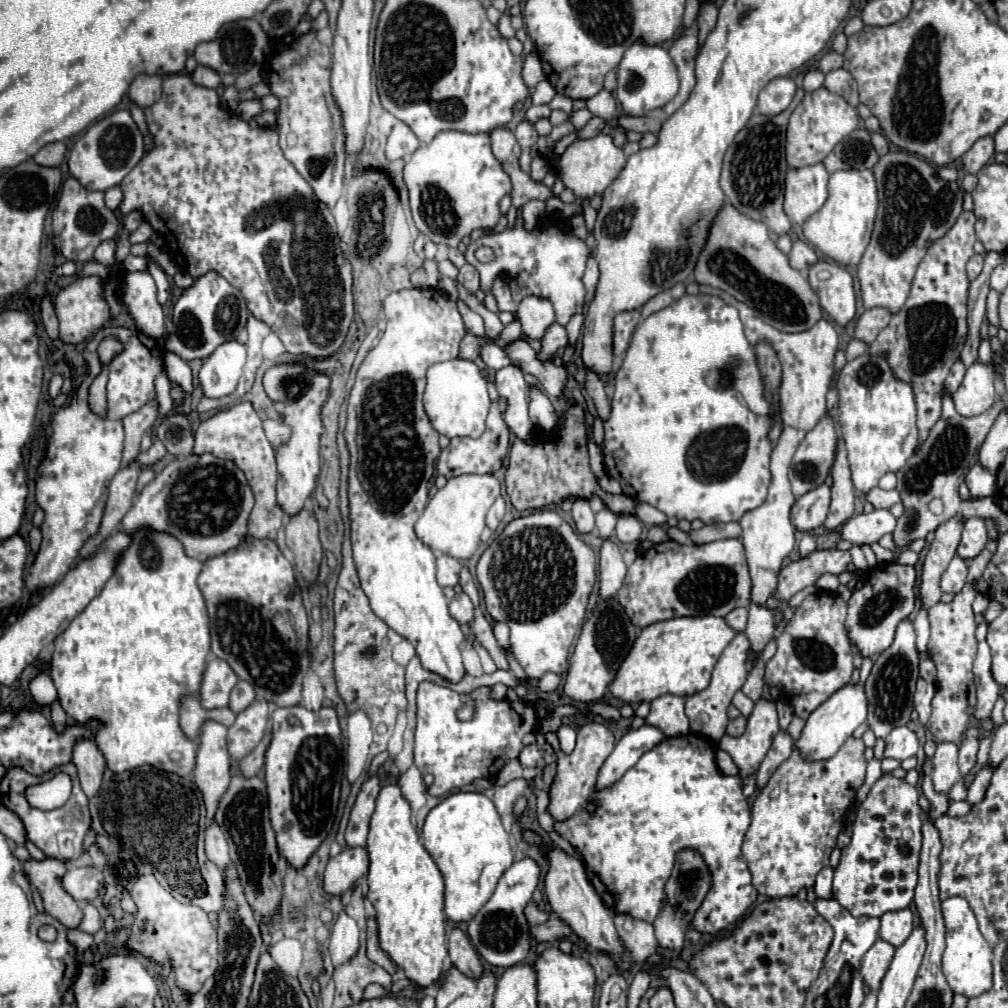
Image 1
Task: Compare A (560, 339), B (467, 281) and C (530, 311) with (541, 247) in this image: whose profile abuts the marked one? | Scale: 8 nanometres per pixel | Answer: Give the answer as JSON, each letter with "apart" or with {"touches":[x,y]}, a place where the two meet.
{"A":{"touches":[560,323]},"B":{"touches":[478,276]},"C":{"touches":[542,297]}}

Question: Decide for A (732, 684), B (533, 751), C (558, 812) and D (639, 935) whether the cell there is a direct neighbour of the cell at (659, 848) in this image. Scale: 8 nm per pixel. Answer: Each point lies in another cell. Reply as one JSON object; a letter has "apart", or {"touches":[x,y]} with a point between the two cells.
{"A":{"touches":[704,736]},"B":"apart","C":{"touches":[570,815]},"D":{"touches":[634,917]}}

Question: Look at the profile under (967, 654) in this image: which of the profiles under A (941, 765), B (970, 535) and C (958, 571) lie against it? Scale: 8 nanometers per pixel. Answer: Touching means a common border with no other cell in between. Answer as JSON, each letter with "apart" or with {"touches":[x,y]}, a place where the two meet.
{"A":{"touches":[948,740]},"B":{"touches":[979,552]},"C":{"touches":[965,580]}}

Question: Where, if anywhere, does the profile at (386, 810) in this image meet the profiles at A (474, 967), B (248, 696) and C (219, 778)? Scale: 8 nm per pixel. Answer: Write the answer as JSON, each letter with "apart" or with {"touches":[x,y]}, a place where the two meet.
{"A":{"touches":[446,945]},"B":"apart","C":"apart"}

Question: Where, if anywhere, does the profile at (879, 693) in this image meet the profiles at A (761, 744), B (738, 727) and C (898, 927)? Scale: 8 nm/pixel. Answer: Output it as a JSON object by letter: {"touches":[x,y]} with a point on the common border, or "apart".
{"A":"apart","B":"apart","C":"apart"}

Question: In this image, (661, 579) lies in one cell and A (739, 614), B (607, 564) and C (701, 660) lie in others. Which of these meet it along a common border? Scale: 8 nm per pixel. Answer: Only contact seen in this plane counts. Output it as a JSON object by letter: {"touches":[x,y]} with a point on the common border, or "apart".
{"A":{"touches":[733,609]},"B":{"touches":[622,581]},"C":{"touches":[681,616]}}

